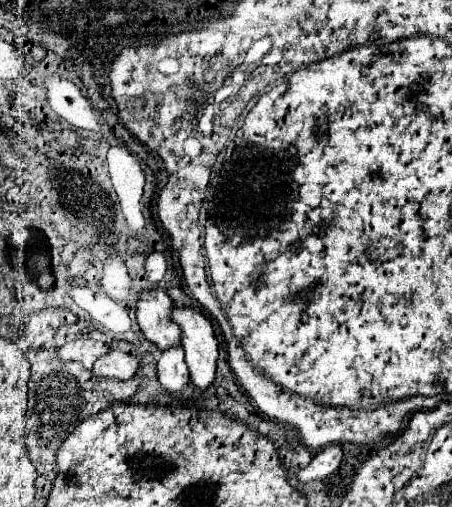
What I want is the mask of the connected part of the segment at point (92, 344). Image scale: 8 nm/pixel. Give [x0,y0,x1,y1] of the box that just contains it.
[57,339,109,369]

